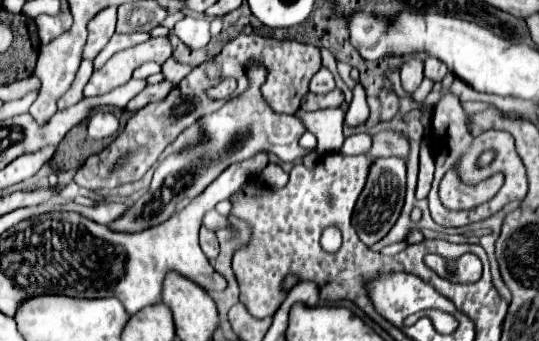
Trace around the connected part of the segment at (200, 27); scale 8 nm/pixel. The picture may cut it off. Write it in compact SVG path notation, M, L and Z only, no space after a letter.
M184 17L182 21L176 23L174 27L174 33L176 37L188 45L190 49L202 49L208 45L210 41L210 21L204 21L204 19L192 19L192 17Z

